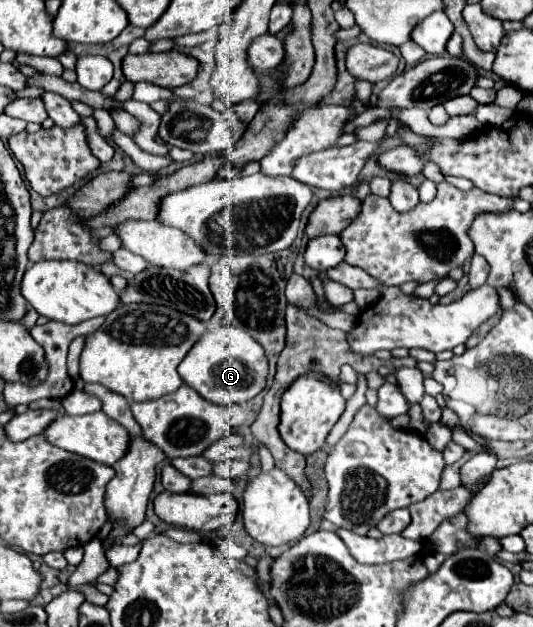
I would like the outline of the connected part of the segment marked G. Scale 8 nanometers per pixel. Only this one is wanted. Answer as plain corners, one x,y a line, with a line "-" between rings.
218,326
200,336
200,340
180,362
178,372
188,386
192,386
202,398
210,402
244,404
264,390
268,376
268,360
262,346
250,334
234,326

